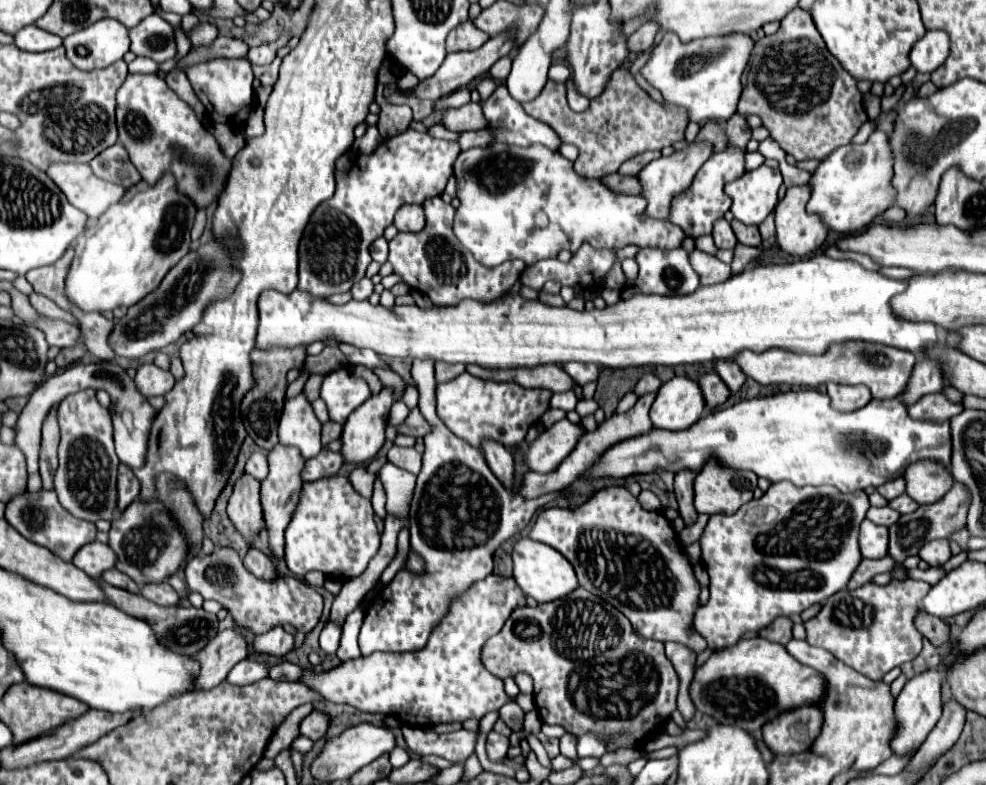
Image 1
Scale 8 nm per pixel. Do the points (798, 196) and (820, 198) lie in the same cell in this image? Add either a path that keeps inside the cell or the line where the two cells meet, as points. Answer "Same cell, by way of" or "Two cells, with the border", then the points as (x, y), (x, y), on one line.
Two cells, with the border (808, 185), (811, 194), (810, 199), (806, 204), (807, 213), (819, 217), (821, 223), (824, 223), (827, 226), (827, 229), (829, 229), (829, 231)

